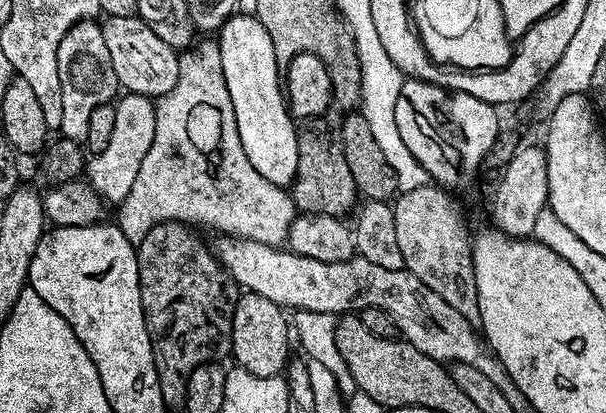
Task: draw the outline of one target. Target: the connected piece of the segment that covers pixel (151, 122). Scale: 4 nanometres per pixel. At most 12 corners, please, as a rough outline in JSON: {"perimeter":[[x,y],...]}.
{"perimeter":[[123,93],[85,181],[123,202],[156,136],[155,99]]}

